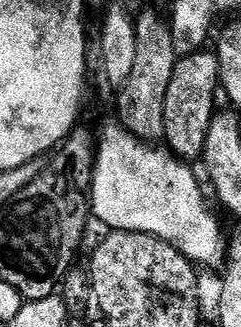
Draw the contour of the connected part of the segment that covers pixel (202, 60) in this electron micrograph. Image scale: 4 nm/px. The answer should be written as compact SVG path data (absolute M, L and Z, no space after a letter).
M197 49L192 53L182 54L176 60L165 99L165 135L169 138L169 145L180 156L189 159L200 156L205 148L205 136L208 133L210 119L215 113L213 94L219 91L222 60L216 59L211 52L205 50Z

